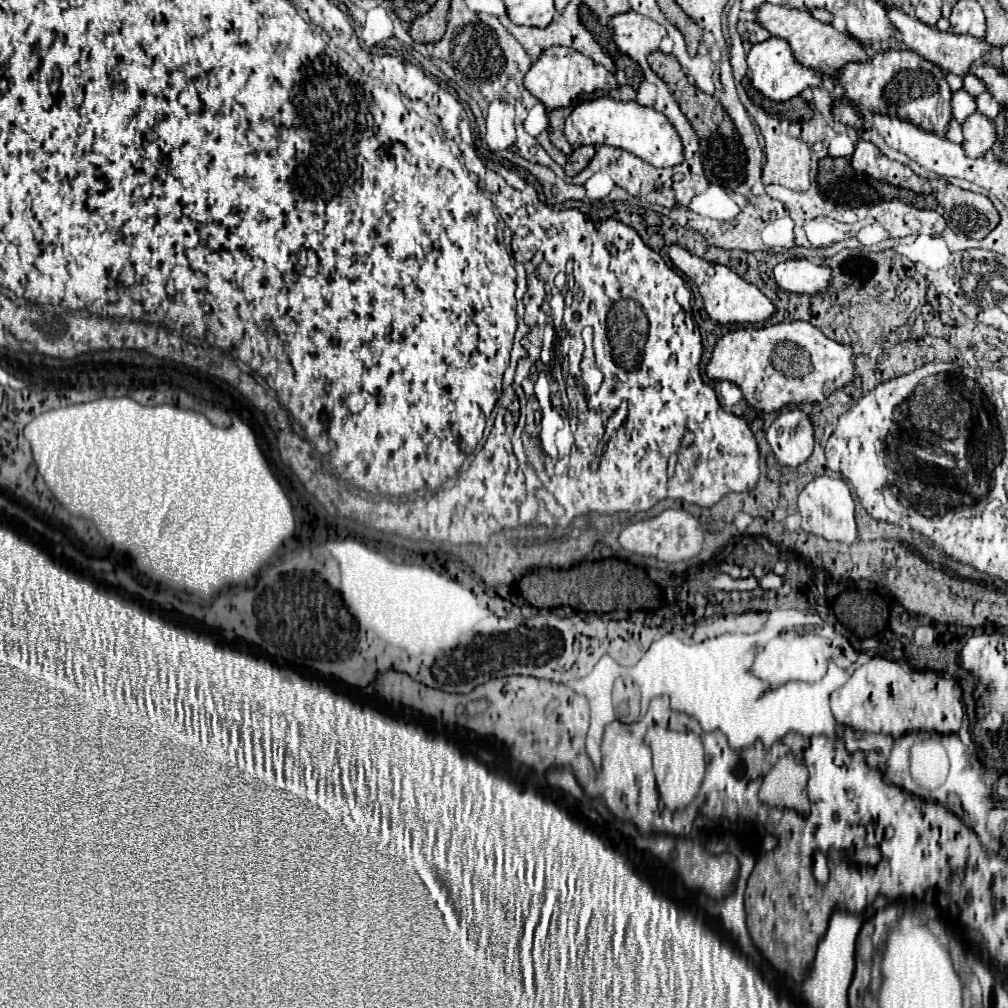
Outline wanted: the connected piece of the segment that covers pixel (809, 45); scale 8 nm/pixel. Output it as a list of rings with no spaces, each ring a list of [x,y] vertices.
[[[762,3],[756,9],[756,21],[772,35],[778,39],[788,41],[794,59],[810,69],[820,69],[822,77],[832,79],[836,69],[844,67],[850,61],[866,61],[868,55],[864,51],[864,47],[850,35],[844,35],[840,31],[836,31],[832,25],[820,23],[818,19],[814,19],[810,13],[806,11],[798,11],[798,9],[790,9],[790,7],[782,7],[782,5],[770,5],[770,3]]]

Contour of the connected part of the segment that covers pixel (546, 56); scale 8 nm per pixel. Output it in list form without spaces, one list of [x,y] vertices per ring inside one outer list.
[[[548,47],[540,53],[540,57],[532,63],[530,71],[526,73],[524,87],[550,111],[556,107],[568,107],[570,101],[574,101],[576,97],[588,95],[596,89],[612,91],[618,87],[618,83],[610,71],[606,71],[602,65],[596,65],[590,57],[568,47]]]

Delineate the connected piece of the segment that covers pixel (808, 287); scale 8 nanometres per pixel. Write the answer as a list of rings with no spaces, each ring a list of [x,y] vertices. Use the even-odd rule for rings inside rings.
[[[788,259],[774,267],[776,283],[790,293],[818,293],[828,287],[828,277],[832,271],[828,267],[814,265],[806,259]]]

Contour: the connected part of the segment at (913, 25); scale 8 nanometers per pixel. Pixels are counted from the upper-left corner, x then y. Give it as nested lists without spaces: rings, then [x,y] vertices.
[[[886,5],[886,15],[890,19],[890,23],[894,25],[894,29],[904,37],[904,43],[908,49],[916,51],[918,55],[922,55],[924,59],[932,61],[934,65],[938,65],[944,71],[950,71],[954,75],[964,77],[972,65],[972,61],[980,59],[984,53],[992,51],[994,45],[986,43],[984,39],[976,39],[976,37],[968,37],[968,35],[954,35],[954,33],[942,33],[938,29],[932,29],[930,25],[922,23],[920,19],[914,19],[910,15],[906,15],[900,7],[890,7]]]

